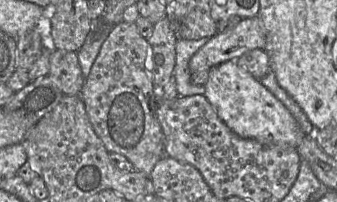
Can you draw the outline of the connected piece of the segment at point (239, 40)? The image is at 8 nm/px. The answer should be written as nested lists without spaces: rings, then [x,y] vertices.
[[[257,16],[244,18],[227,32],[215,34],[190,59],[191,74],[209,71],[228,60],[237,60],[245,52],[264,49],[266,33]]]

